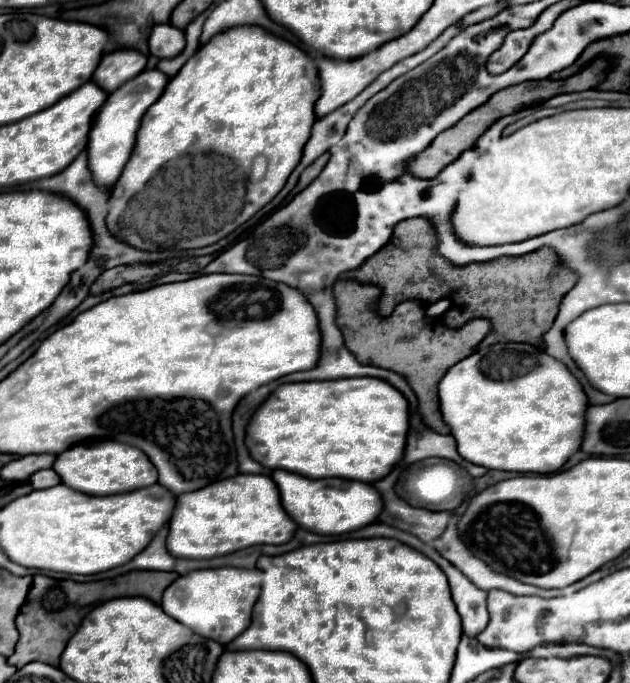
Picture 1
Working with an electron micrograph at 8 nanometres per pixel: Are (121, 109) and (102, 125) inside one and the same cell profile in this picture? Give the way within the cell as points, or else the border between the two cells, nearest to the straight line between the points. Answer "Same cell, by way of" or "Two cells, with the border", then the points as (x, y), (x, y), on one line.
Same cell, by way of (109, 112)

